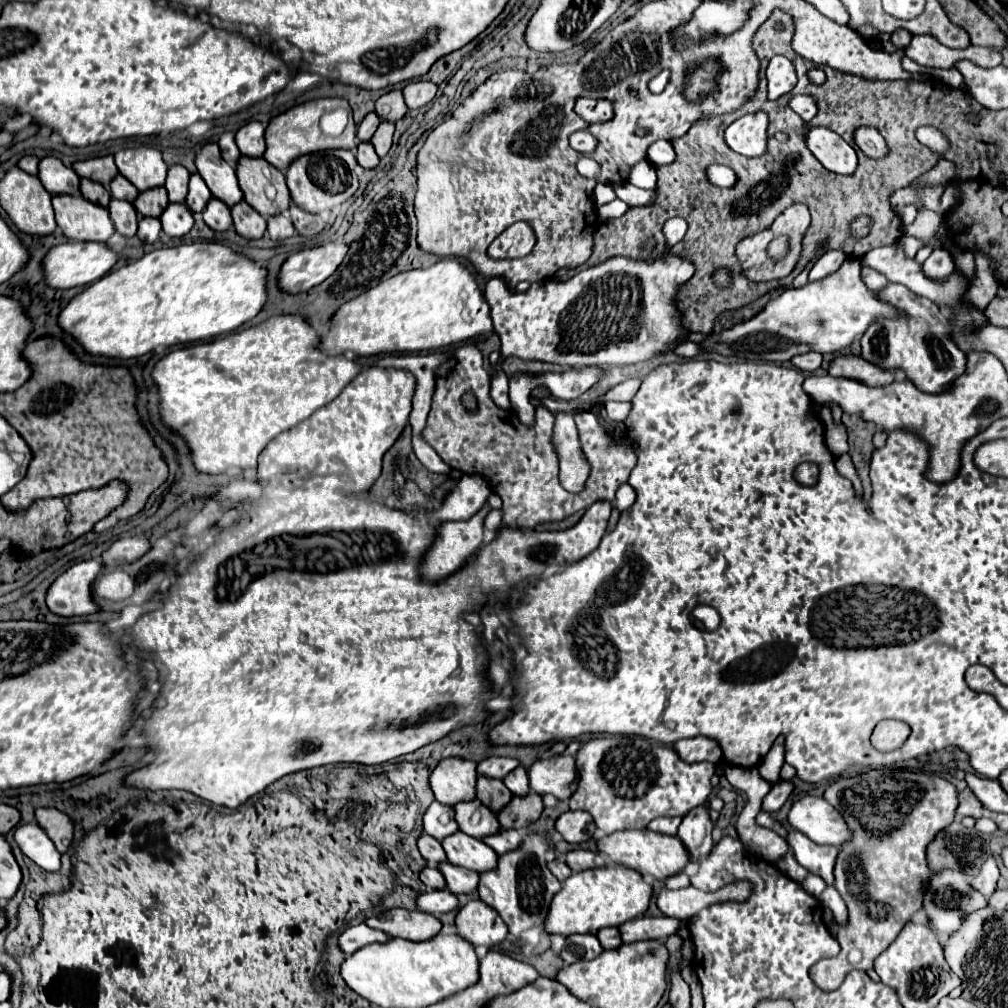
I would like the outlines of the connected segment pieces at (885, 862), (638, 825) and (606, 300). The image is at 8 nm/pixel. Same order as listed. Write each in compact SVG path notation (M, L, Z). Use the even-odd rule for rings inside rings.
M881 769L881 771L869 771L869 773L863 773L863 775L855 775L855 777L849 777L849 779L839 779L839 781L835 781L833 785L829 785L829 787L827 787L827 791L825 791L825 795L823 795L823 797L825 797L825 801L827 801L827 803L831 803L833 807L839 807L839 813L843 815L843 819L845 819L847 827L851 829L851 841L845 841L845 843L841 845L841 851L839 851L839 855L837 855L837 861L835 861L835 869L833 869L833 873L835 873L835 889L839 891L839 895L843 897L843 901L845 901L845 905L847 905L847 909L849 909L849 923L847 923L847 925L835 925L835 927L829 927L829 929L831 929L831 933L835 935L835 939L837 939L837 941L841 941L841 953L839 953L835 959L829 959L829 961L821 961L821 963L815 963L815 965L811 967L811 979L813 979L813 983L815 983L819 989L823 989L823 991L835 991L835 989L837 989L837 987L843 983L843 979L845 979L845 975L847 975L849 971L853 971L853 969L863 969L863 971L869 971L869 969L873 969L873 959L875 959L875 953L879 955L879 953L881 953L881 949L887 949L887 945L891 945L891 943L895 941L895 937L897 937L897 935L899 935L899 931L905 927L905 923L911 919L911 915L923 907L923 895L925 895L925 891L927 891L927 887L929 887L929 881L931 881L931 869L929 869L929 865L927 865L927 855L925 855L925 849L927 849L927 845L929 845L929 843L935 839L935 835L937 835L939 831L943 831L947 825L951 825L951 823L953 823L953 819L955 819L955 809L957 809L957 789L955 789L955 785L953 785L953 783L945 781L945 779L943 779L943 777L939 777L939 775L929 775L929 773L911 773L911 771L889 771L889 769ZM859 939L867 939L867 953L865 953L865 951L863 951L863 947L859 945L859 943L861 943ZM857 949L861 949L861 951L863 951L863 953L861 953L863 957L861 957L861 963L857 963L857 965L855 965L855 961L853 961L853 951L857 951Z
M597 737L597 739L589 739L587 743L581 745L581 749L577 751L577 771L579 771L579 783L577 783L577 791L571 795L569 799L569 807L571 809L581 809L593 815L595 823L597 823L597 835L609 835L615 831L623 831L623 829L645 829L649 821L657 819L657 817L685 817L691 809L707 803L709 795L711 795L711 775L715 771L713 763L683 763L677 755L675 749L671 745L663 745L663 743L655 743L651 739L643 739L643 737Z
M611 257L595 267L589 267L565 283L551 279L531 283L525 293L509 293L505 285L497 285L497 279L487 281L485 297L491 307L493 329L501 339L501 353L515 355L525 361L545 361L555 365L627 365L645 361L657 351L665 351L687 329L681 327L679 311L673 305L677 287L691 279L695 267L681 257L659 257L653 263L633 261L627 257Z

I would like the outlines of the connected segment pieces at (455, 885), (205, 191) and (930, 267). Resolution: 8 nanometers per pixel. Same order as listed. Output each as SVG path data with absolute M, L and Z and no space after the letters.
M449 861L439 863L437 869L445 877L447 889L451 893L455 893L455 895L473 893L477 889L477 885L479 885L479 873L469 871L469 869L463 869L463 867L457 867L457 865L451 865Z
M191 175L191 181L189 181L189 195L187 195L187 207L191 213L201 213L205 209L205 205L209 203L211 199L211 191L209 187L205 185L205 181L199 177L199 175Z
M935 247L923 263L923 273L929 279L947 279L951 269L955 269L953 257L947 249L941 249L941 247Z

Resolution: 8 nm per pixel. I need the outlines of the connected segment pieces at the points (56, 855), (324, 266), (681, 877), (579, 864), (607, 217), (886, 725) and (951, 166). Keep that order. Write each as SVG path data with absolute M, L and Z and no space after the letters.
M37 823L15 827L13 841L19 845L21 853L41 869L45 871L61 869L61 853L55 851L55 845L51 843L51 839L47 839L45 831Z
M327 243L289 255L279 269L279 289L289 295L309 291L327 279L327 275L335 273L335 267L339 267L345 253L347 247L343 247L343 243Z
M683 871L665 879L665 887L667 889L679 889L679 887L685 887L685 885L689 885L689 877Z
M575 849L575 851L567 853L567 865L571 867L571 871L579 873L579 871L585 871L585 869L601 867L601 861L599 861L599 855L593 853L593 851Z
M611 201L611 203L607 203L607 205L601 205L601 207L597 207L599 223L607 223L607 221L611 221L611 219L617 219L617 217L621 217L627 209L629 209L629 205L625 205L623 201Z
M881 721L881 723L877 723L877 727L871 735L871 741L875 741L877 751L893 751L893 749L899 749L907 741L909 733L911 733L911 729L903 721Z
M941 159L933 169L929 169L925 175L923 175L923 183L929 183L929 185L939 185L939 183L947 183L955 177L955 171L957 171L957 165L953 161L947 161L947 159Z

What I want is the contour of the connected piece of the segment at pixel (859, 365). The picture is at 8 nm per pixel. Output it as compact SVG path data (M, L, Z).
M853 353L835 357L829 365L829 373L833 377L859 379L861 383L867 383L867 385L887 385L895 381L895 371L889 371L889 369L883 371L883 367L863 359L861 355L853 355Z

